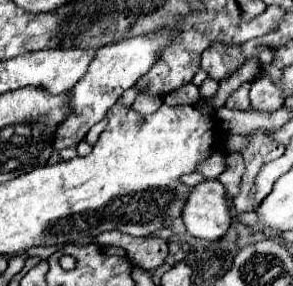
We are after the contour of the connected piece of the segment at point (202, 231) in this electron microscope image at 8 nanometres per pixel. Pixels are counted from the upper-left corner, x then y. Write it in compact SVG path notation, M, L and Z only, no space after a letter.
M202 180L194 186L182 208L186 230L194 238L220 240L230 226L230 212L226 208L226 188L218 180Z

